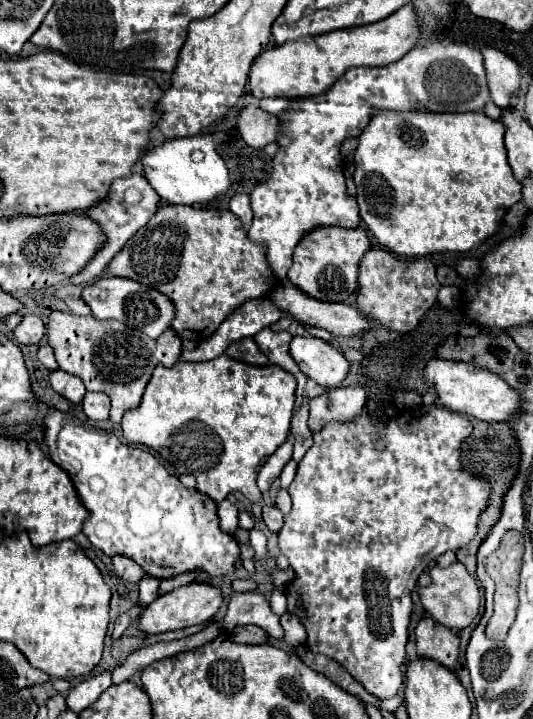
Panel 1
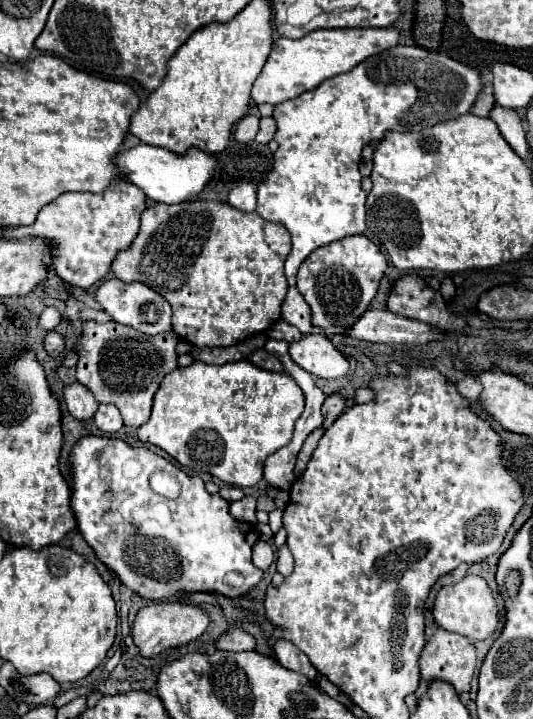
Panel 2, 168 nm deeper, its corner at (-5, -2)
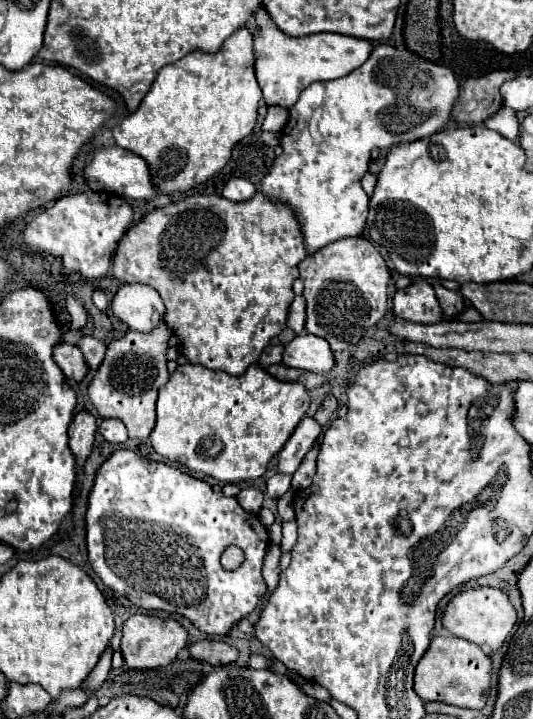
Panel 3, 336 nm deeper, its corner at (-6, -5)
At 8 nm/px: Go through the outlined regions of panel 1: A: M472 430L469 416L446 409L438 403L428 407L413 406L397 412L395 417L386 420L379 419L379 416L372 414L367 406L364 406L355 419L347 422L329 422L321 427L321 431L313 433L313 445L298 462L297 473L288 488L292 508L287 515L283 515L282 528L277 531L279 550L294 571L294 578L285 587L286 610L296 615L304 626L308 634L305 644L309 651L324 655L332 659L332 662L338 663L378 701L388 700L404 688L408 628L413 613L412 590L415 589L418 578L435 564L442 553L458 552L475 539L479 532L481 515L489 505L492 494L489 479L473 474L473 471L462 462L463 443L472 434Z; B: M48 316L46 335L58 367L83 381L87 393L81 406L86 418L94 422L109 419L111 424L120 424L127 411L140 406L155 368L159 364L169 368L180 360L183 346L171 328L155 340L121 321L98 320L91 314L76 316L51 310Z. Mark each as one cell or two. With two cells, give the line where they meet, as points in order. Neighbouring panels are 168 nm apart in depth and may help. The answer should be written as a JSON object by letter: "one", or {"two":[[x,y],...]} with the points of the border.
{"A":"one","B":{"two":[[87,391],[100,391],[109,398],[109,418]]}}

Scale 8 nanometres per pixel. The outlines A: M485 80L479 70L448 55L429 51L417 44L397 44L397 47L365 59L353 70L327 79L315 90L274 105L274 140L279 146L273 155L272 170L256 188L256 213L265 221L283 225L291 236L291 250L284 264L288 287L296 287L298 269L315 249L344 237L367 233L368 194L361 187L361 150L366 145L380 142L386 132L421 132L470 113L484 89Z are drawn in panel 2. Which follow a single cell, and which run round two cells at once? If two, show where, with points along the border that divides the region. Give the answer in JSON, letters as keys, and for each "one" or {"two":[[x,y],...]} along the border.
{"A":"one"}

